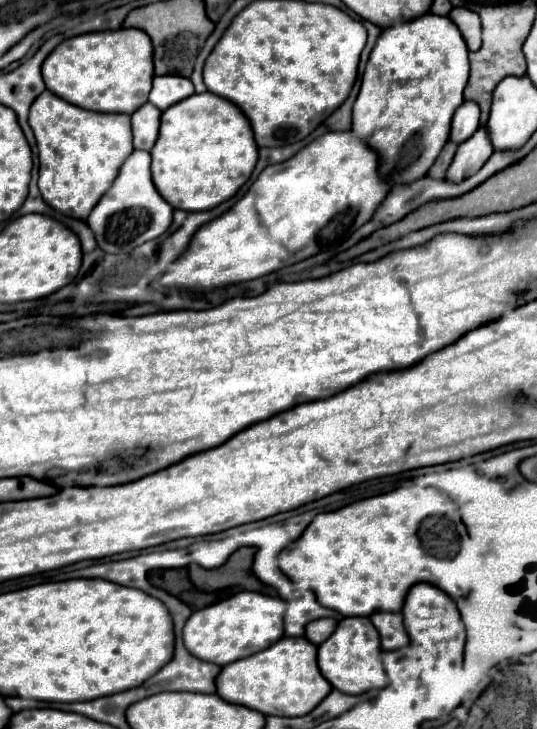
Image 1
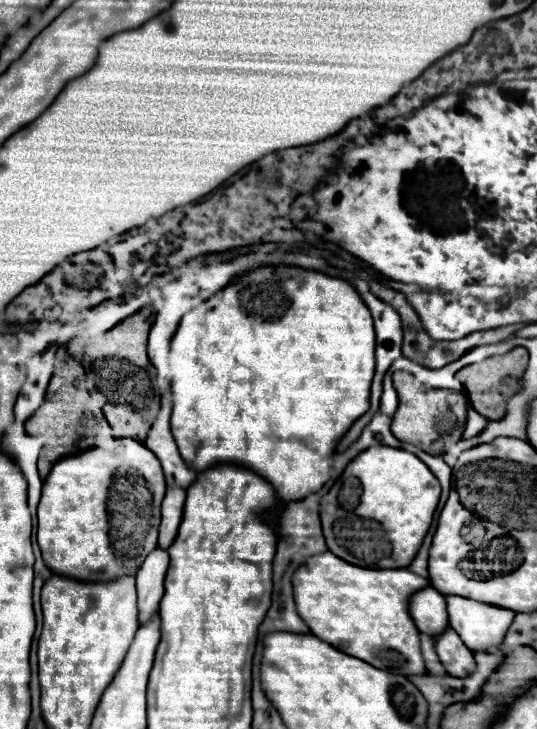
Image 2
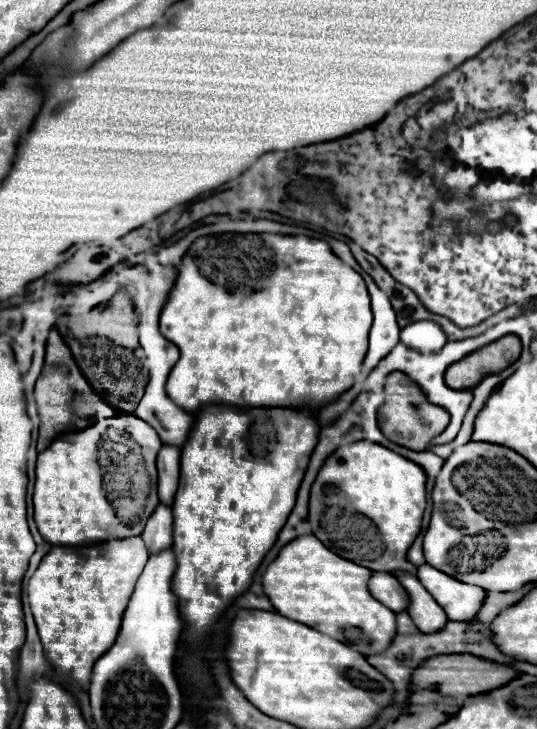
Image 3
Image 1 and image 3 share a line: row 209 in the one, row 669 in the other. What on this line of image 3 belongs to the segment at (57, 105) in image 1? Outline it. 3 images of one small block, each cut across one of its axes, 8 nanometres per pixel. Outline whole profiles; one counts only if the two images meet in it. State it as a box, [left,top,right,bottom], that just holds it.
[28,536,148,690]

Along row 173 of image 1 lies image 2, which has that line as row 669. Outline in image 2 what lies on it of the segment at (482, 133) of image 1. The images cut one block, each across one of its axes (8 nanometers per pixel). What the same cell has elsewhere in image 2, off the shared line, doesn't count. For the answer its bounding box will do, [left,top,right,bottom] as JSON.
[434,628,476,678]

